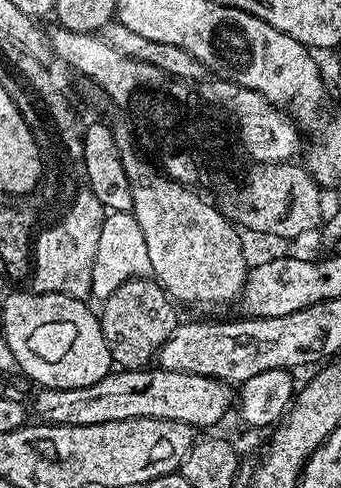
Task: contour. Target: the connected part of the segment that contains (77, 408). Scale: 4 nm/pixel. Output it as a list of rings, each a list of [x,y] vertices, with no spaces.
[[[159,368],[142,370],[121,370],[109,372],[98,384],[90,384],[86,388],[70,388],[69,390],[35,391],[37,394],[30,402],[30,410],[37,414],[39,421],[53,426],[85,426],[86,424],[106,424],[114,420],[130,420],[131,418],[165,418],[178,420],[182,424],[190,424],[193,428],[200,426],[216,426],[234,406],[234,390],[229,383],[210,376],[194,376],[190,372],[170,372]]]

